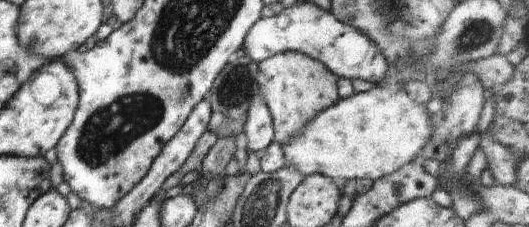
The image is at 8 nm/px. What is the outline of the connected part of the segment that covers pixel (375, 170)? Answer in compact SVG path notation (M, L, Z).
M376 85L369 91L339 98L281 147L285 166L293 166L302 176L319 172L338 183L365 178L374 182L417 160L433 128L425 104L415 103L405 89L392 92Z

